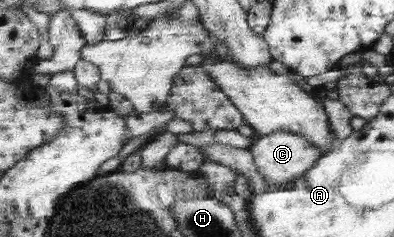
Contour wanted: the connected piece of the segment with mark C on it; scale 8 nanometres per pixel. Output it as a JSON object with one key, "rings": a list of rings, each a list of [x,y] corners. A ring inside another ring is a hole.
{"rings":[[[287,131],[260,136],[249,148],[254,155],[258,173],[269,181],[269,186],[274,189],[294,186],[300,177],[305,176],[305,173],[310,171],[323,156],[321,149],[317,149],[311,141],[307,141],[307,137]]]}

